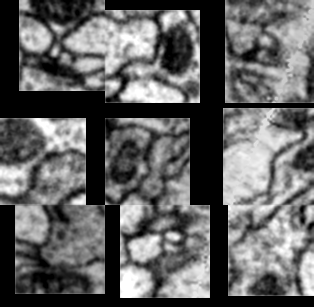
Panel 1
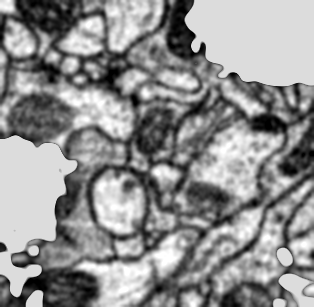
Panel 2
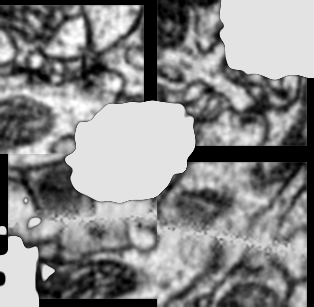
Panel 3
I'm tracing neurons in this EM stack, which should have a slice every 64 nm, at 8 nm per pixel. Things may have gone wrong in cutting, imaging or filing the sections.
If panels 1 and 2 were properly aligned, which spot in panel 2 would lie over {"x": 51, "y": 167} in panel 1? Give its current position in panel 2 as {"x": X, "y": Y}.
{"x": 73, "y": 142}

